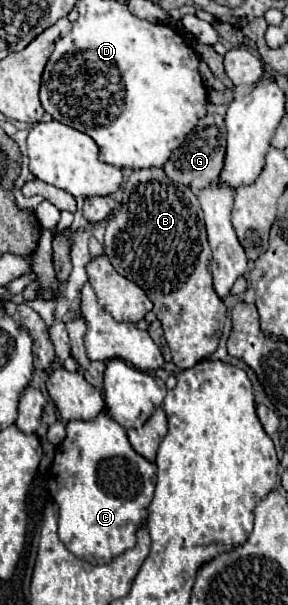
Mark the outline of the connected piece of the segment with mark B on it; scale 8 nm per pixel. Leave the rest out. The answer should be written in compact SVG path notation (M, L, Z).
M161 169L133 171L123 187L121 209L107 225L105 255L117 273L137 283L153 301L153 313L163 323L173 363L179 369L189 369L215 353L225 323L225 305L213 289L203 211L189 187L169 183Z

